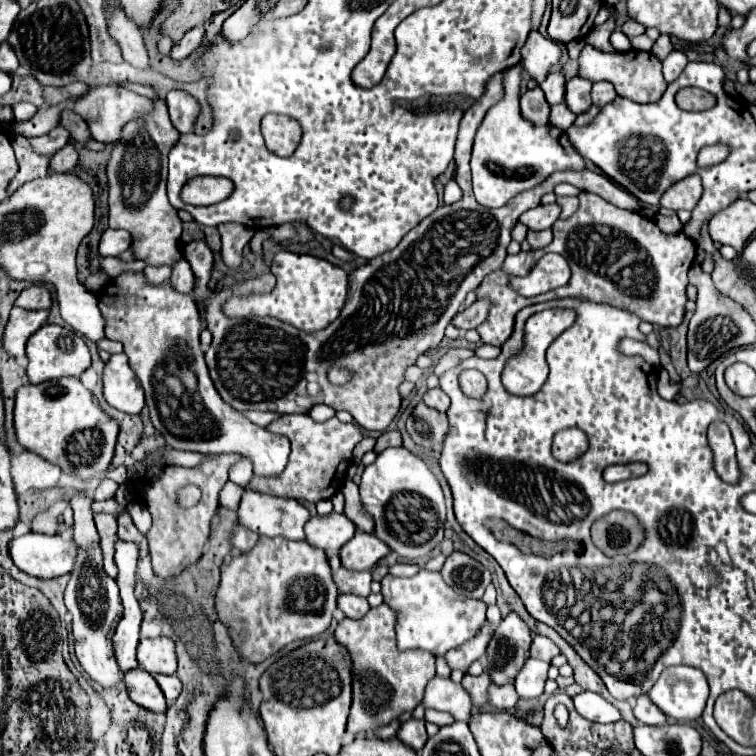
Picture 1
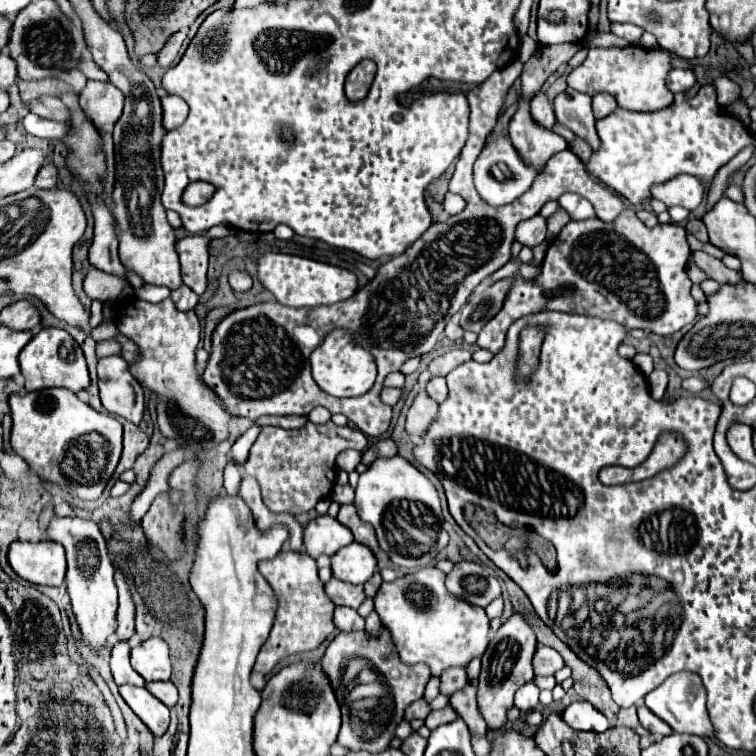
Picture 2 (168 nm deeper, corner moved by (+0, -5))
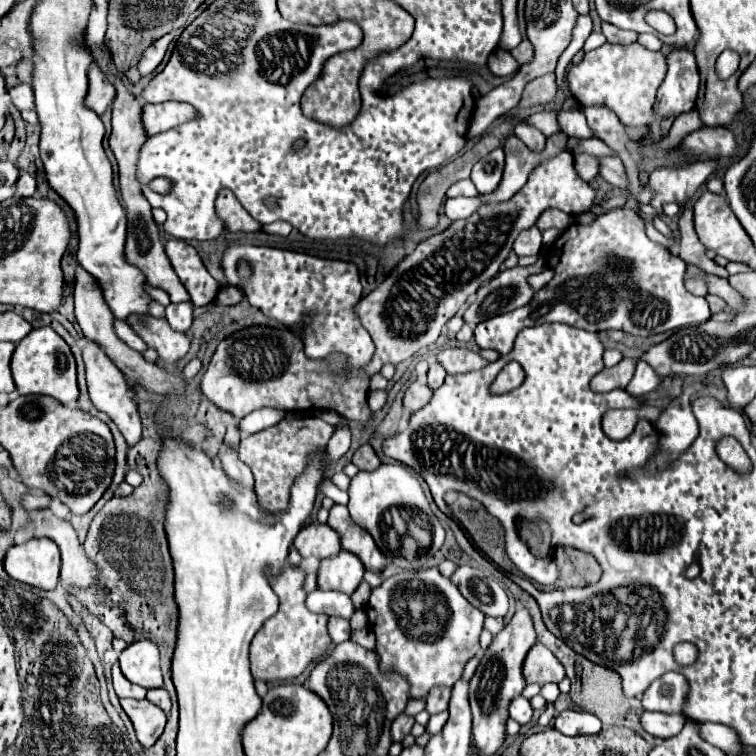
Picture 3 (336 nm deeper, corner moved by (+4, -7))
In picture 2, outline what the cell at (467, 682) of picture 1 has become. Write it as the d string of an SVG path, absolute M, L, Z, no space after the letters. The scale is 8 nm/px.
M468 683L464 689L460 689L460 693L452 695L450 707L458 713L460 719L464 719L464 723L470 727L470 731L474 731L478 735L488 733L488 725L484 725L484 717L480 717L480 707L476 705L476 687L474 685Z

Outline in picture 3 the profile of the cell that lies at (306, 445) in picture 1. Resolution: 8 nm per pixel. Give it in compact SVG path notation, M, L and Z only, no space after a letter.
M304 417L304 419L282 419L274 427L258 431L256 435L248 435L240 441L238 447L240 459L252 469L256 495L266 511L278 513L288 507L290 487L294 479L304 471L308 455L320 447L326 447L332 433L334 427L322 421L320 417Z

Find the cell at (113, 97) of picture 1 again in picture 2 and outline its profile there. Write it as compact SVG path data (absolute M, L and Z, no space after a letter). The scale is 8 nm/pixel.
M88 81L78 97L84 115L94 123L100 133L112 131L116 121L122 117L124 93L112 83Z

